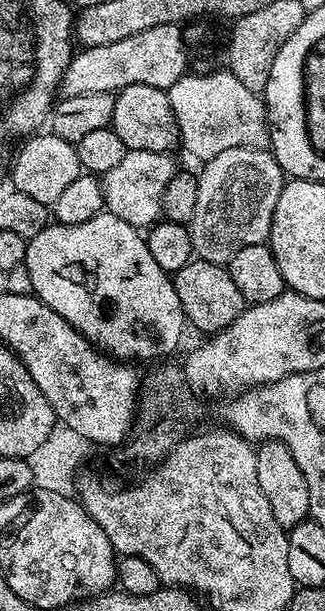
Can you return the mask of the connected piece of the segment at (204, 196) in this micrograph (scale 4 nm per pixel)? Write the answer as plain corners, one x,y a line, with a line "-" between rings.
265,149
221,151
200,169
196,174
199,195
195,198
195,215
187,223
193,256
198,261
228,266
235,251
268,242
283,174
272,152

